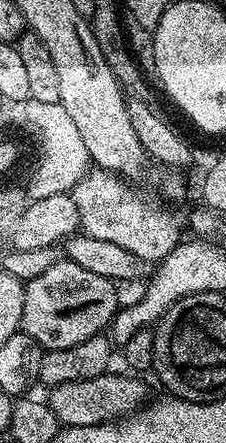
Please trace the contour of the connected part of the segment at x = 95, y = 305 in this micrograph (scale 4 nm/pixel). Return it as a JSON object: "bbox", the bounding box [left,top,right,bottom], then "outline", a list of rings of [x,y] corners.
{"bbox":[21,259,119,351],"outline":[[[61,259],[37,275],[37,279],[26,282],[21,329],[45,351],[77,347],[77,343],[85,343],[85,339],[100,336],[119,310],[115,282],[88,271],[81,263]]]}

